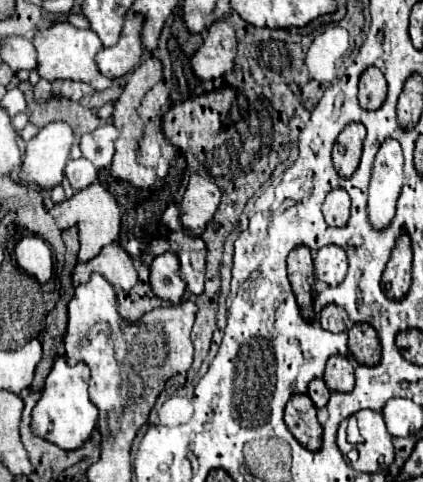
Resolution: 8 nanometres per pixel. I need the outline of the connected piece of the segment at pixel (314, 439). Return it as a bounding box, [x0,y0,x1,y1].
[285,395,323,449]

